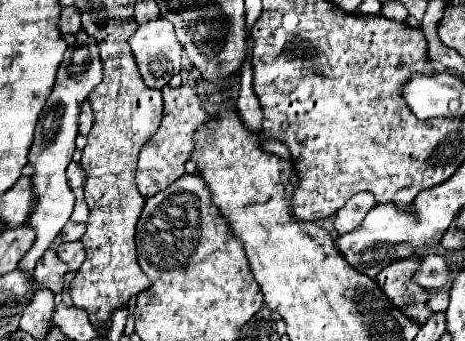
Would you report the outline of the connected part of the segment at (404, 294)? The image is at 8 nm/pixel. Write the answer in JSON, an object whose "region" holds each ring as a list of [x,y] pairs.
{"region":[[[414,253],[408,259],[400,259],[388,265],[384,271],[380,271],[374,277],[374,281],[386,293],[386,297],[396,309],[400,309],[414,323],[424,325],[424,321],[434,311],[430,311],[426,305],[430,299],[430,293],[412,281],[418,269],[420,269],[420,255]]]}

